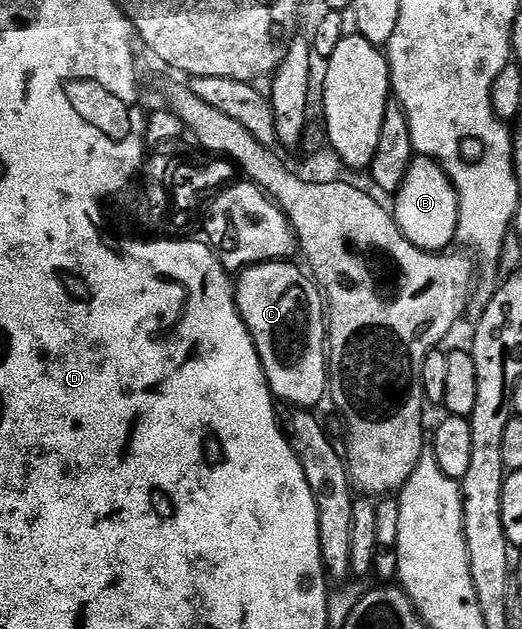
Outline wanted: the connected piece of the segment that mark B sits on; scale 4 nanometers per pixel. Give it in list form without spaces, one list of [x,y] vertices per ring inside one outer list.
[[[415,157],[410,160],[410,168],[402,186],[393,196],[392,214],[398,222],[402,236],[421,251],[442,253],[458,234],[458,195],[445,171],[433,159]]]

